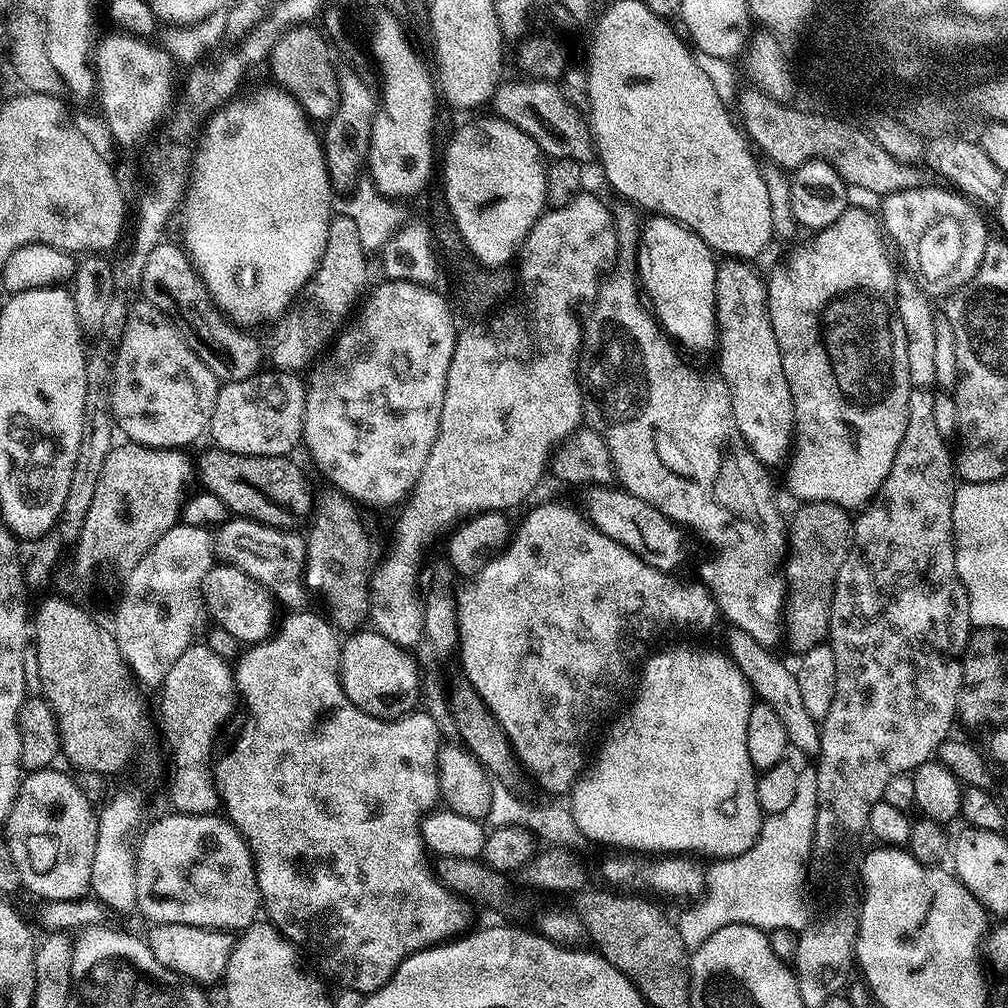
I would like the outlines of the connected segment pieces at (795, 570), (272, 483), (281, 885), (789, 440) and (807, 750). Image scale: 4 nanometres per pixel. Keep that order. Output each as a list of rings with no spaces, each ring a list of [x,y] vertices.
[[[825,500],[804,502],[799,507],[792,520],[790,516],[786,528],[786,563],[782,568],[786,581],[782,636],[796,654],[803,654],[828,639],[834,586],[838,574],[845,571],[849,563],[854,520],[849,509],[839,508]]]
[[[215,446],[209,447],[209,452],[204,452],[198,460],[198,476],[207,491],[214,493],[218,498],[222,498],[224,504],[233,505],[234,486],[240,482],[246,487],[253,488],[260,496],[265,496],[278,511],[284,516],[289,516],[292,520],[307,521],[314,511],[314,499],[312,500],[312,488],[308,485],[308,480],[304,477],[304,472],[295,464],[295,459],[286,456],[247,456],[246,454],[234,454]]]
[[[289,611],[288,617],[285,620],[283,617],[279,621],[278,627],[267,640],[251,645],[247,649],[248,653],[245,651],[235,661],[236,691],[243,707],[244,704],[248,707],[248,725],[245,726],[240,741],[221,760],[219,757],[215,761],[214,775],[216,786],[220,790],[223,811],[232,825],[244,835],[248,849],[252,852],[262,908],[267,919],[285,938],[305,953],[308,951],[316,959],[315,967],[329,981],[337,980],[340,988],[371,994],[377,992],[395,974],[406,957],[467,933],[472,912],[468,909],[469,901],[441,883],[433,865],[432,868],[428,865],[429,853],[421,835],[424,817],[437,807],[440,800],[440,779],[436,759],[442,747],[442,739],[440,740],[440,728],[436,725],[435,718],[427,716],[426,713],[420,712],[421,710],[413,710],[399,720],[380,720],[377,716],[366,714],[358,706],[354,706],[340,681],[341,637],[323,615],[315,616],[308,611]]]
[[[728,258],[716,269],[716,331],[718,353],[720,352],[718,376],[728,387],[730,406],[734,410],[734,422],[738,422],[738,430],[742,430],[748,448],[766,466],[780,463],[783,465],[794,442],[792,395],[782,370],[782,354],[778,350],[778,338],[774,338],[770,322],[765,277],[763,275],[760,277],[748,264],[751,263],[740,258]]]
[[[729,627],[727,655],[736,663],[736,668],[746,678],[749,688],[752,689],[755,699],[761,704],[768,704],[781,719],[786,729],[789,743],[804,754],[819,755],[821,738],[819,723],[810,717],[806,705],[802,702],[802,694],[798,690],[795,671],[787,668],[775,655],[775,651],[761,646],[757,640],[750,638],[746,630]]]

